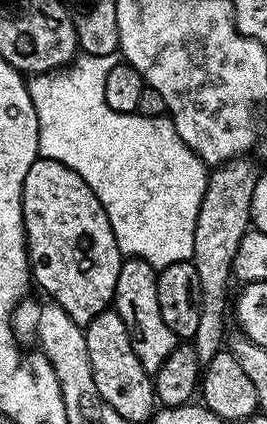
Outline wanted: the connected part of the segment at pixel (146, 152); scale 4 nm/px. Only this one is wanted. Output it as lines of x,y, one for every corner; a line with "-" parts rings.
79,53
66,67
60,67
57,71
47,71
43,75
33,75
27,79
29,97
33,101
33,109
37,109
40,156
45,159
52,159
69,169
73,169
73,173
81,176
85,181
85,185
89,185
89,189
93,189
93,193
97,193
97,201
101,201
101,205
109,217
109,225
113,229
117,245
124,256
133,259
144,259
150,267
156,269
162,269
174,263
188,262
193,256
193,233
197,229
197,213
201,209
201,197
205,197
205,189
207,188
208,164
197,157
193,153
193,149
189,149
189,145
185,145
185,141
181,141
181,137
177,133
170,116
161,113
160,115
143,115
144,112
141,111
117,113
113,109
109,109
109,105
105,101
105,80
108,79
109,69
113,69
115,62
117,62
115,55
84,55

